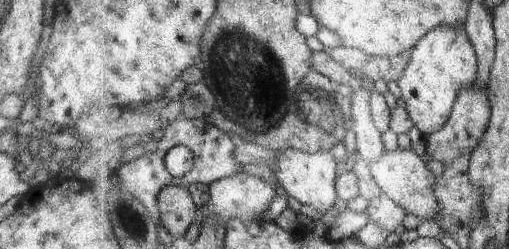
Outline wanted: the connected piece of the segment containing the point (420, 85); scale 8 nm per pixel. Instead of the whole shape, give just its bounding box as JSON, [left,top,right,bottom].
[398,24,480,138]

